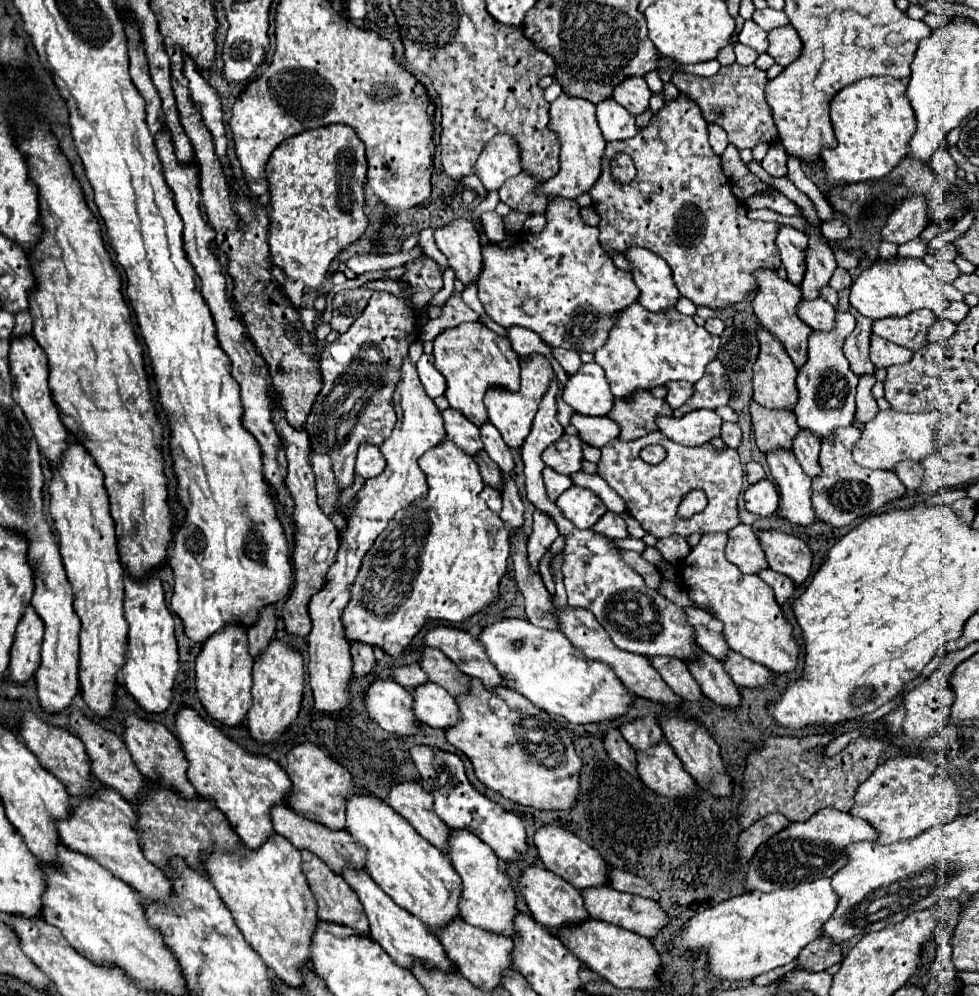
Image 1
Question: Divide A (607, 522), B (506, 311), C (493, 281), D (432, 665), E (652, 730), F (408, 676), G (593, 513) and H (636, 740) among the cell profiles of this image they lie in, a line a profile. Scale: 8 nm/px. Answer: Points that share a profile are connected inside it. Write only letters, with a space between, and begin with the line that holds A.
A
B C
D
E H
F
G

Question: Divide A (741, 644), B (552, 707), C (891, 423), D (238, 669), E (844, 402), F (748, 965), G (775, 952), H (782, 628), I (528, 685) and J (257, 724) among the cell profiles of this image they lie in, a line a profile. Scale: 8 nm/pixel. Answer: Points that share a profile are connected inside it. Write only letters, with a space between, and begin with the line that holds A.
A H
B I
C
D
E
F G
J

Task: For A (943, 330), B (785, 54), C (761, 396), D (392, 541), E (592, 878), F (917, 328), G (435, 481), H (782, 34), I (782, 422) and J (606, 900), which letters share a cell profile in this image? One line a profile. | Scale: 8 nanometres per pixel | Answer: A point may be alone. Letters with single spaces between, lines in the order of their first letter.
A
B H
C
D G
E
F
I
J

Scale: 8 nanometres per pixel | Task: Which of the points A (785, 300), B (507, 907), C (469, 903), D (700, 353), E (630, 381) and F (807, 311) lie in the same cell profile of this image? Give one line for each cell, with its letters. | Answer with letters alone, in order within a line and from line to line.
A
B C
D E
F

